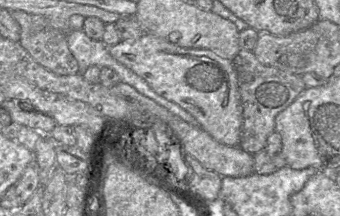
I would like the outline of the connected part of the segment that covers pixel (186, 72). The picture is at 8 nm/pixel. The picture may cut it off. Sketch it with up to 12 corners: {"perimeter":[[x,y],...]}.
{"perimeter":[[152,34],[109,46],[114,59],[239,146],[233,61]]}

